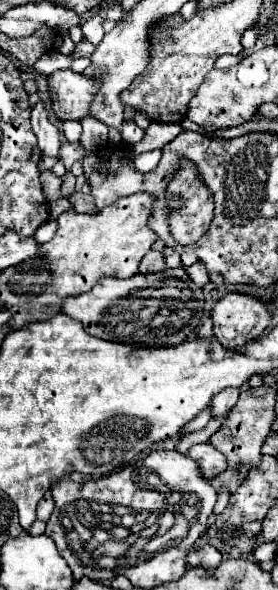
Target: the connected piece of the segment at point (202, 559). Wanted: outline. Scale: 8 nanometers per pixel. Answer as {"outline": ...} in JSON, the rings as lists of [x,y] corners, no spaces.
{"outline":[[[206,545],[206,547],[198,549],[198,551],[196,549],[190,551],[190,565],[192,567],[202,567],[206,571],[214,571],[214,569],[218,569],[218,565],[222,561],[224,561],[222,553],[212,545]]]}

